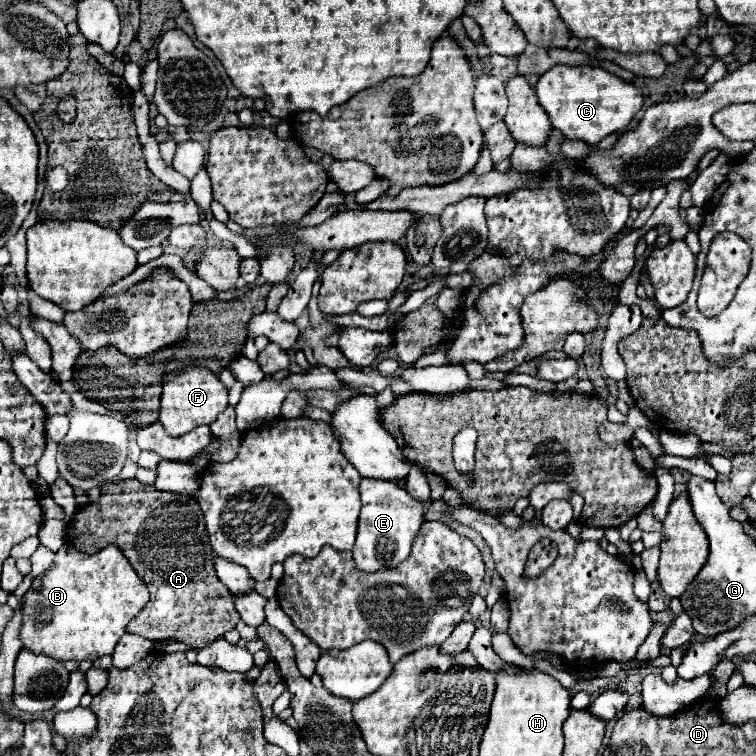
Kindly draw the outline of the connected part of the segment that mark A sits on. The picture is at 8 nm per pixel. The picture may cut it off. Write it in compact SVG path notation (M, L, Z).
M136 478L116 480L102 486L102 496L98 502L90 502L88 506L78 510L76 518L68 524L66 536L68 542L84 554L96 554L108 544L116 544L124 552L132 568L140 572L140 578L150 590L150 600L140 610L140 614L132 618L126 626L126 632L130 634L138 634L154 642L164 638L176 638L186 646L198 650L222 638L224 632L232 630L240 622L240 614L234 608L234 596L216 576L204 514L192 496L160 492L150 484L140 484L140 480Z

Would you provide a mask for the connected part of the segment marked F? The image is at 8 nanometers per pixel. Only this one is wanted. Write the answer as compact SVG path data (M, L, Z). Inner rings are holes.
M192 366L176 374L170 374L168 380L164 382L158 422L170 436L182 436L184 432L190 432L202 424L212 424L218 418L218 414L226 410L226 406L228 406L228 388L220 382L220 378L212 374L208 368Z

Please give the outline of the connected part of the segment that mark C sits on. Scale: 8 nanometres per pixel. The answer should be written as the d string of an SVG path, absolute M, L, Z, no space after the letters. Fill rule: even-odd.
M556 64L538 78L534 90L552 126L560 130L568 140L584 140L590 146L596 146L604 136L612 132L626 130L644 102L640 90L634 84L624 82L596 66Z

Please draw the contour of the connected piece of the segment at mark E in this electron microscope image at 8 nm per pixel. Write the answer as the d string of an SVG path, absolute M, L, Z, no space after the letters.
M362 478L360 496L362 496L362 512L358 522L358 538L352 550L354 564L364 574L396 568L410 556L416 532L424 522L424 510L404 488L388 480Z

